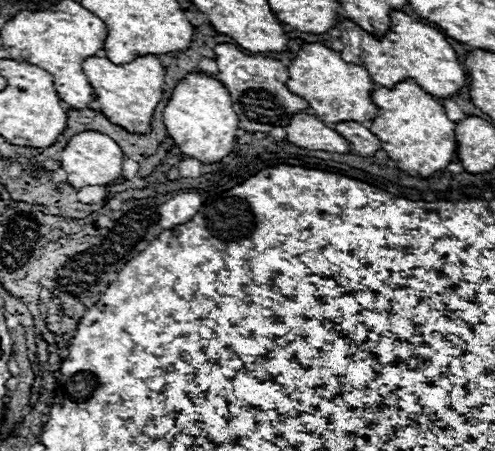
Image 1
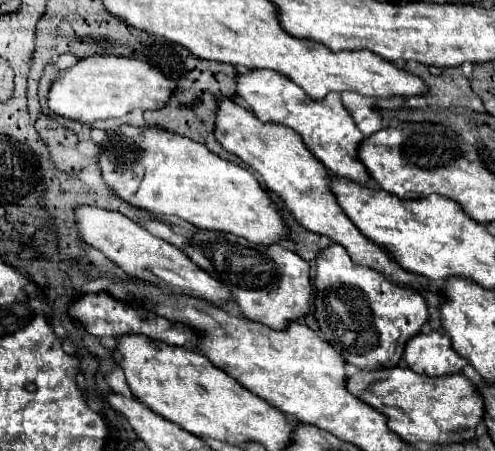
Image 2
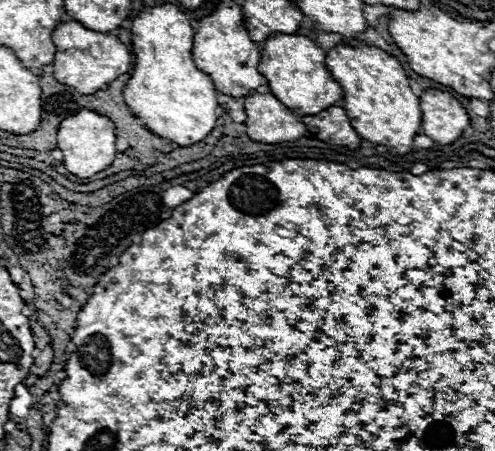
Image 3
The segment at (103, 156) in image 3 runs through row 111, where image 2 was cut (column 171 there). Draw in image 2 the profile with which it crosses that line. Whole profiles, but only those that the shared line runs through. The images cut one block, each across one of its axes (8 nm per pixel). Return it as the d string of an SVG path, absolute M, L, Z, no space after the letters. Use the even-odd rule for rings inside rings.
M90 56L78 60L72 68L64 70L50 86L48 92L48 108L56 116L66 120L76 120L82 124L92 124L94 120L106 118L122 118L124 114L140 108L140 110L156 110L162 108L174 90L174 80L168 80L162 72L152 68L150 64L138 58L118 58L118 56Z

